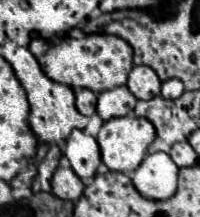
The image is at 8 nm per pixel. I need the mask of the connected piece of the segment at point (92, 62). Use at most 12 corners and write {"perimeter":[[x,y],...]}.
{"perimeter":[[116,35],[34,37],[46,75],[94,93],[126,85],[132,47]]}

